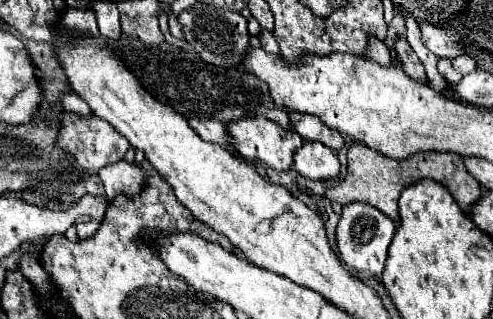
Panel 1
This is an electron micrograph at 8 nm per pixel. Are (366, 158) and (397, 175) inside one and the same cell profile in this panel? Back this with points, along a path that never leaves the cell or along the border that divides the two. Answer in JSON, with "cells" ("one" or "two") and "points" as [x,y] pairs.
{"cells":"one","points":[[380,167]]}

